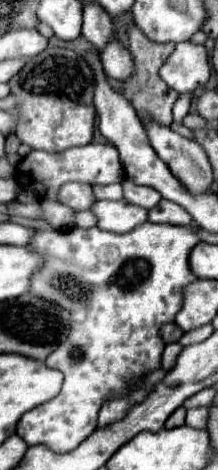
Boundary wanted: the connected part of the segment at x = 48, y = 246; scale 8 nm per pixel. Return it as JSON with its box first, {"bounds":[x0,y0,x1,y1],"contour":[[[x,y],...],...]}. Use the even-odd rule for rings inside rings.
{"bounds":[17,222,199,452],"contour":[[[151,222],[137,226],[127,234],[113,234],[101,228],[85,230],[77,226],[71,232],[37,230],[33,242],[27,246],[45,258],[45,266],[33,274],[29,292],[65,306],[71,312],[73,326],[69,330],[69,338],[61,342],[61,346],[45,360],[45,366],[63,372],[63,390],[49,402],[43,402],[41,406],[25,412],[17,422],[17,434],[27,442],[27,446],[43,444],[53,452],[67,452],[77,448],[79,442],[97,430],[97,414],[103,402],[127,394],[137,380],[161,368],[165,342],[159,330],[163,324],[175,322],[175,316],[181,310],[181,302],[185,300],[185,286],[197,282],[189,270],[189,252],[197,242],[199,238],[191,226]]]}

